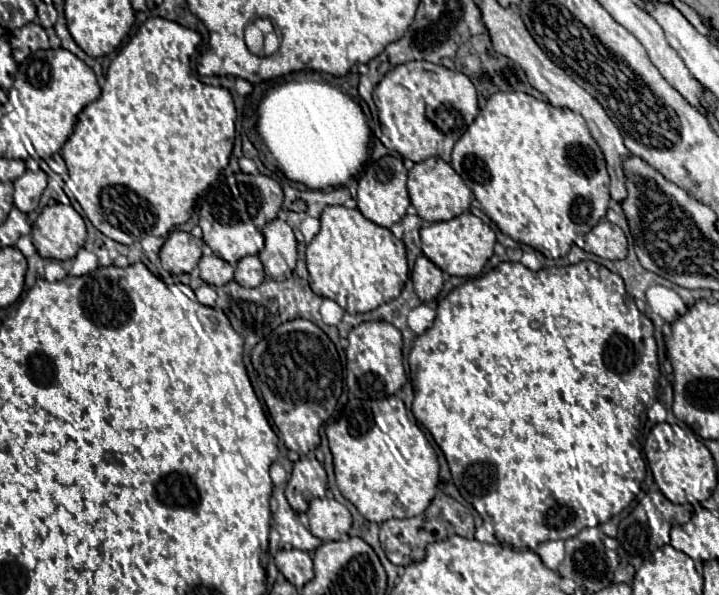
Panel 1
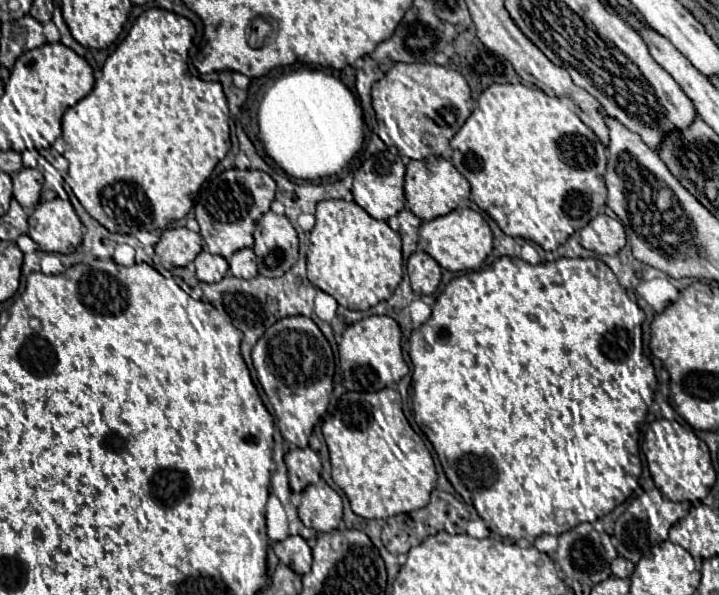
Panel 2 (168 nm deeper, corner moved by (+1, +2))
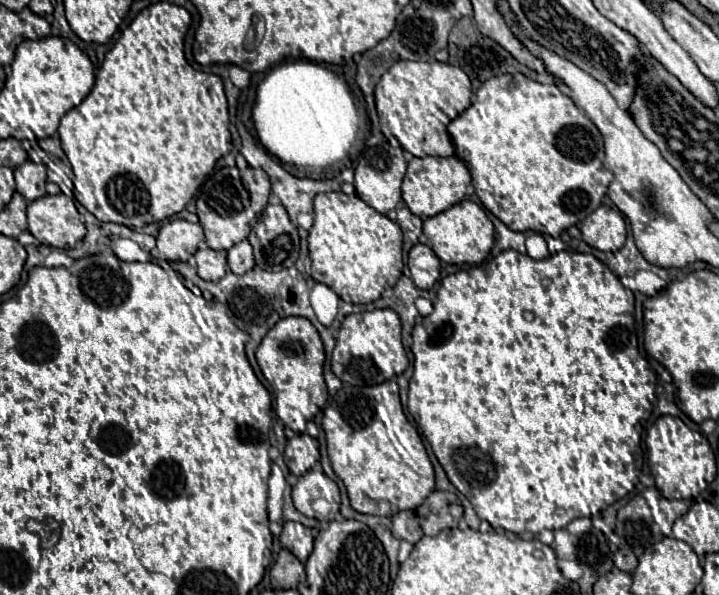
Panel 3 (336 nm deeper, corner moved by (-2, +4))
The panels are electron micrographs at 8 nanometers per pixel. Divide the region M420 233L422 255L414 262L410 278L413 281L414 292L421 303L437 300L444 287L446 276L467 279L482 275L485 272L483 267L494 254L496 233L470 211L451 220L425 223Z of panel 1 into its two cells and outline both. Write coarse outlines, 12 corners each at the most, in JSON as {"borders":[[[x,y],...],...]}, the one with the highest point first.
{"borders":[[[470,211],[425,223],[422,255],[445,276],[480,276],[496,233]],[[425,255],[410,273],[421,303],[437,300],[445,273]]]}

